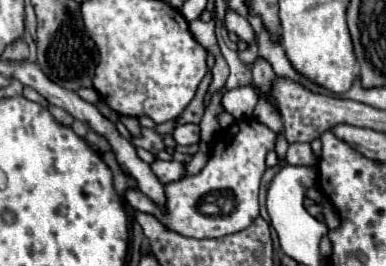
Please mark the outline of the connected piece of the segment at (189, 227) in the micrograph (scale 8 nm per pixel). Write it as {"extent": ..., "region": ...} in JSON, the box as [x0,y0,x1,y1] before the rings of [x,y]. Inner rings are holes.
{"extent":[127,118,275,238],"region":[[[245,118],[233,122],[229,128],[215,136],[215,148],[207,166],[197,176],[187,176],[179,182],[165,186],[165,210],[151,200],[143,200],[139,190],[127,190],[127,202],[145,214],[153,214],[165,228],[191,238],[221,238],[247,228],[259,216],[259,184],[265,172],[265,154],[275,146],[275,132],[257,122]],[[217,140],[225,142],[225,148],[217,150]]]}

